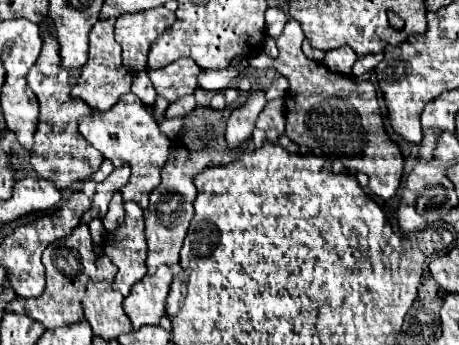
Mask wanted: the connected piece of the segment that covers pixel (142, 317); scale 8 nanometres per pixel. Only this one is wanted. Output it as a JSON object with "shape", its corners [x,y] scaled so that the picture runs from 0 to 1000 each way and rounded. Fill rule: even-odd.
{"shape":[[[349,774],[336,797],[318,797],[288,832],[283,855],[270,867],[270,901],[288,930],[292,954],[309,942],[344,942],[357,919],[357,884],[375,820],[375,786]]]}

